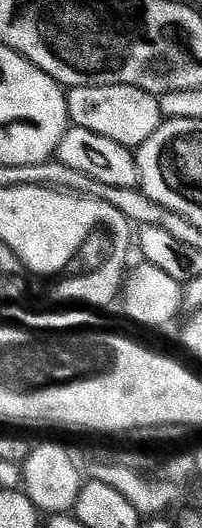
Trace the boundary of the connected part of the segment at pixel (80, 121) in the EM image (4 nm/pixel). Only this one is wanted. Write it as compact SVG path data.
M79 86L72 87L64 96L66 114L70 122L84 131L105 137L121 147L136 149L154 135L163 120L158 113L158 98L145 95L133 87Z

